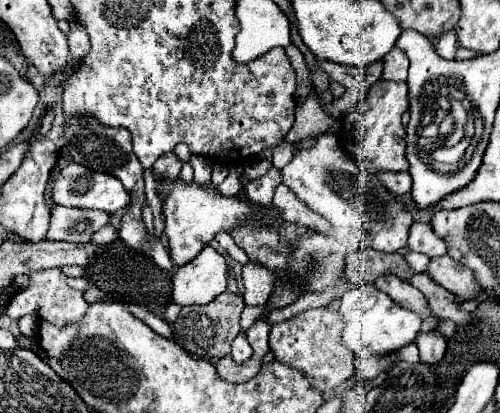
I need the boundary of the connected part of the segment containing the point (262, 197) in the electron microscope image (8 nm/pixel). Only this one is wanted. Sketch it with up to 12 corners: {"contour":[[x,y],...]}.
{"contour":[[270,169],[262,179],[246,183],[248,199],[272,205],[280,171]]}

